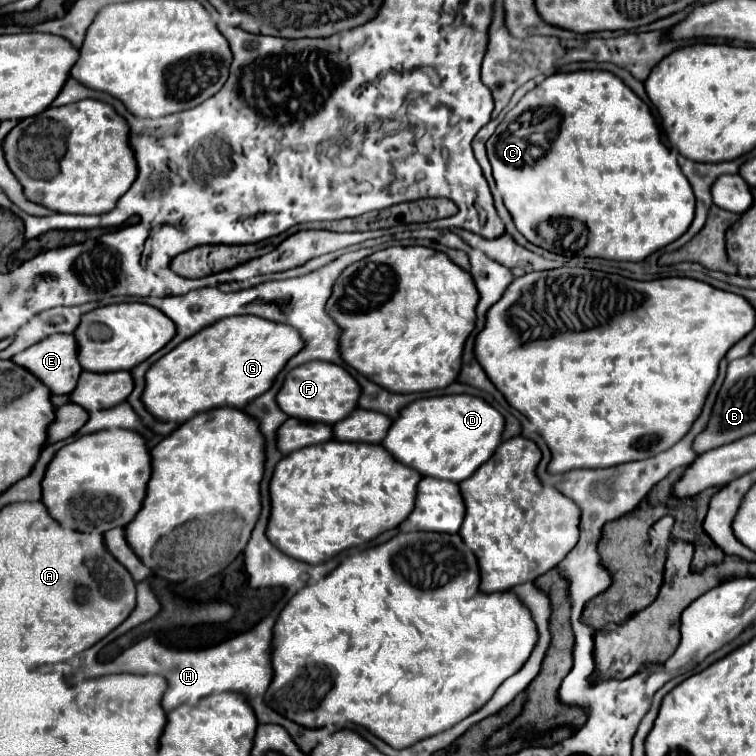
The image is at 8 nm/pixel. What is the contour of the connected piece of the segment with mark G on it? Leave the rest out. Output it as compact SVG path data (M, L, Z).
M253 315L225 317L211 327L179 343L173 351L155 361L145 375L141 401L159 421L185 423L197 413L233 407L243 409L253 397L263 395L285 363L303 349L299 333Z

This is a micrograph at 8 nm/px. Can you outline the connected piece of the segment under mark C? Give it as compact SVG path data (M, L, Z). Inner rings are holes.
M573 71L573 73L549 75L543 83L539 83L535 89L523 95L523 99L505 115L501 125L495 129L493 137L489 137L487 141L487 155L493 167L497 189L519 233L529 243L539 245L547 251L565 255L565 257L577 255L577 257L601 257L601 259L613 259L613 261L643 261L657 249L681 237L693 221L695 197L693 197L691 185L689 181L685 181L685 175L681 173L681 167L677 165L677 159L671 157L669 149L659 141L659 131L649 113L649 107L619 77L615 77L609 71Z

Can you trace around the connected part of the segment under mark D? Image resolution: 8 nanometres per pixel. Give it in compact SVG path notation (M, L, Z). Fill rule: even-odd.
M425 397L409 403L399 413L381 445L397 461L423 473L423 477L437 477L461 483L463 479L471 477L477 471L477 467L493 455L493 451L501 443L503 427L505 419L501 417L501 413L479 397Z

